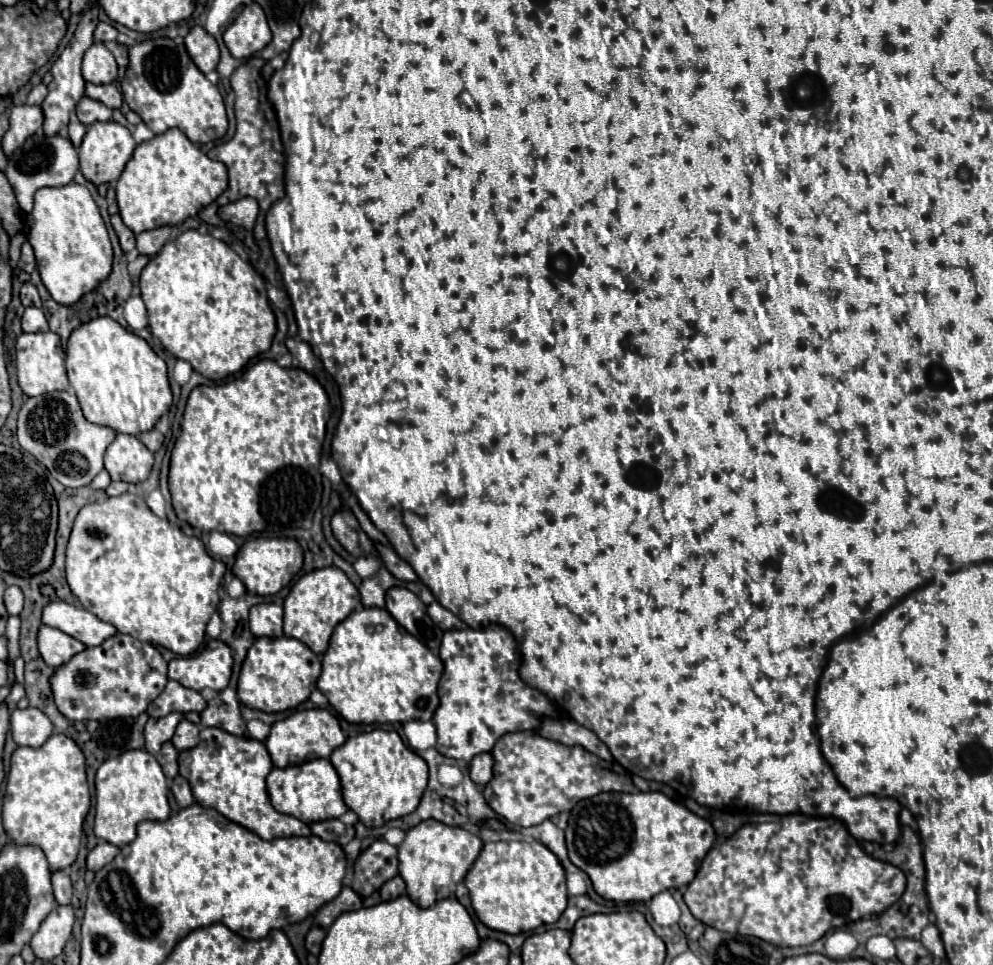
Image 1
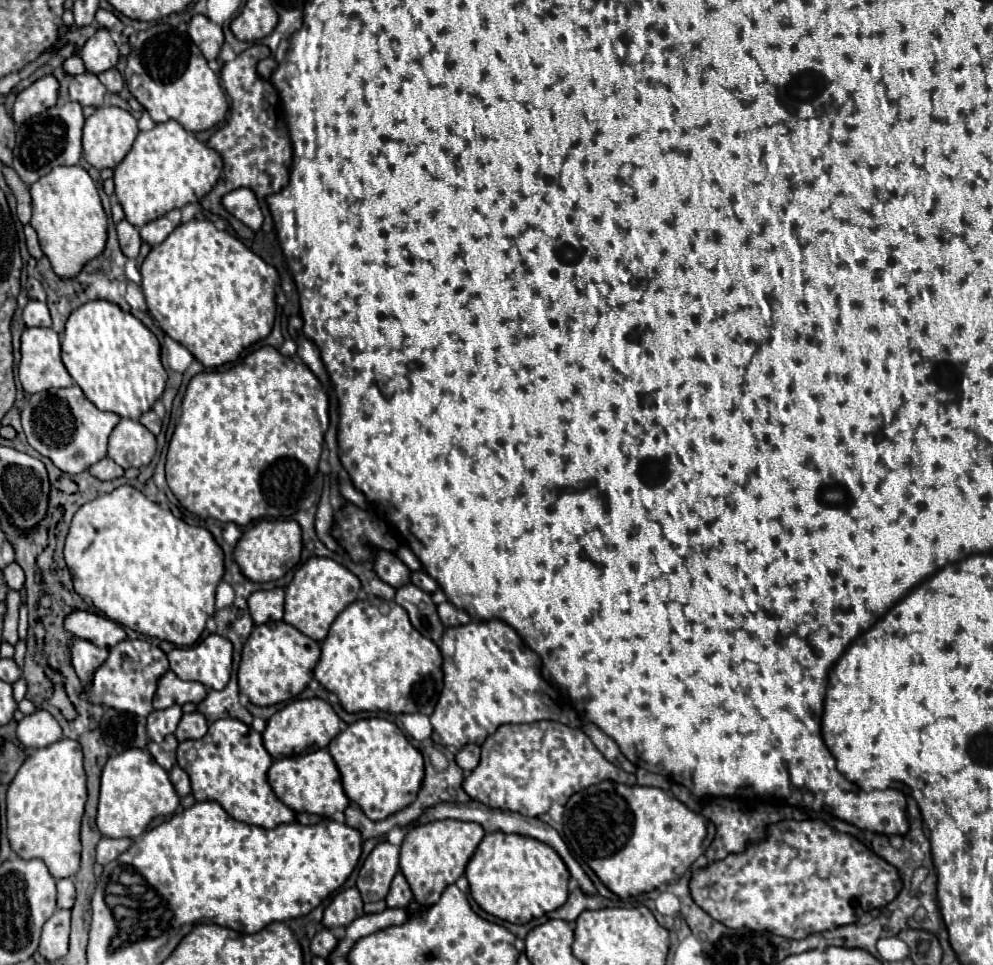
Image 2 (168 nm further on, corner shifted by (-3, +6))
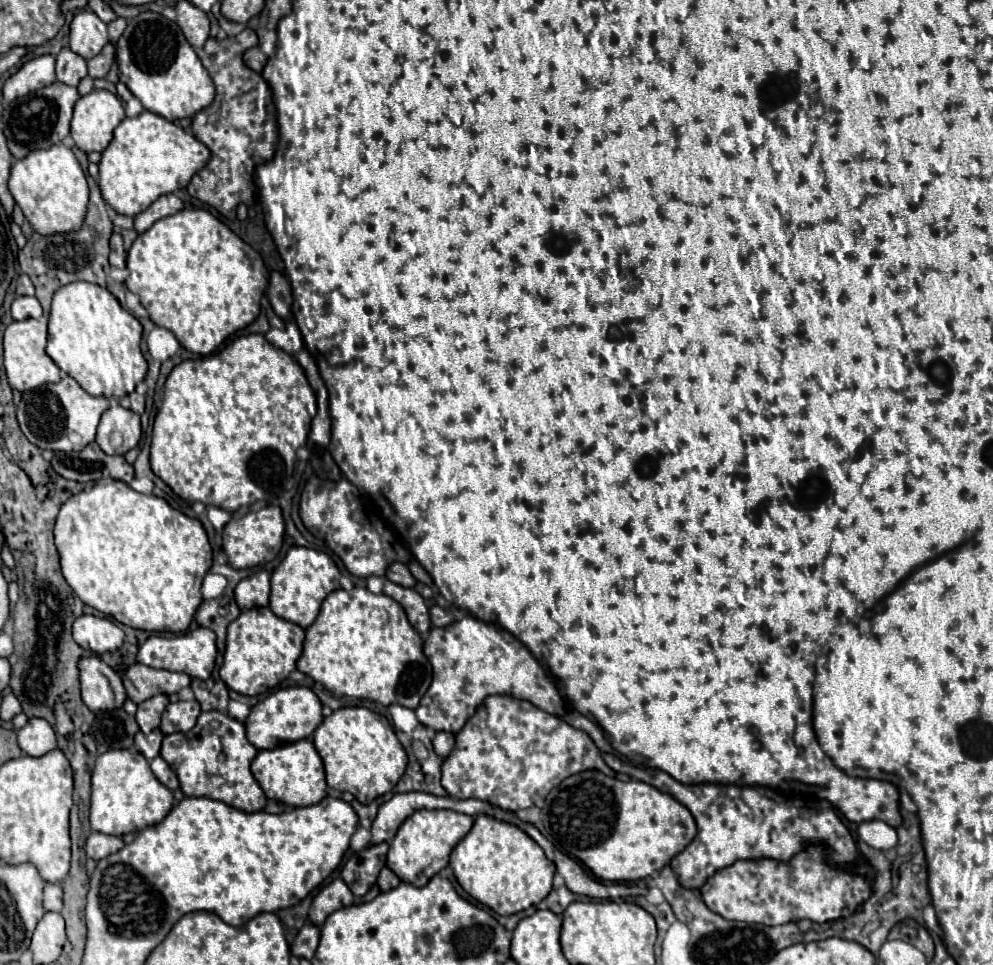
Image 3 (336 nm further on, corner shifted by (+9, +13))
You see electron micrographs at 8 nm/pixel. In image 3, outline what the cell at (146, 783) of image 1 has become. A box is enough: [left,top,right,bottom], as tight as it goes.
[91,750,173,836]

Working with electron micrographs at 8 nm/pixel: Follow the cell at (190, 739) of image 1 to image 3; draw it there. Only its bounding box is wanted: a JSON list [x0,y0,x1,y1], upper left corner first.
[161,700,201,734]

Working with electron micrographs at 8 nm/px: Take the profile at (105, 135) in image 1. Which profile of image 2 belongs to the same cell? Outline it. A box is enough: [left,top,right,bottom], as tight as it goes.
[83,107,137,171]

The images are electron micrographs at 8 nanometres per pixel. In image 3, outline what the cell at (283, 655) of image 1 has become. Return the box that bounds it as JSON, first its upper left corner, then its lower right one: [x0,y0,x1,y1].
[219,606,305,696]

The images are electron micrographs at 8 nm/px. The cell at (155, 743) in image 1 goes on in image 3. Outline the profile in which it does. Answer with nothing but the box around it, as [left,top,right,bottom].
[137,694,169,732]

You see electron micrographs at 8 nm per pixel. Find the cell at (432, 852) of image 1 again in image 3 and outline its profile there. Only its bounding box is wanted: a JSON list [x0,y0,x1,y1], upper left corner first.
[387,810,473,886]

